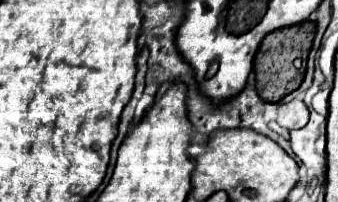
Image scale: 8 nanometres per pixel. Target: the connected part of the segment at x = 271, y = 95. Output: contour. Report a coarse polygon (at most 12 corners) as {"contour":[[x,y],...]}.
{"contour":[[316,25],[278,29],[254,59],[256,91],[278,103],[300,87]]}

